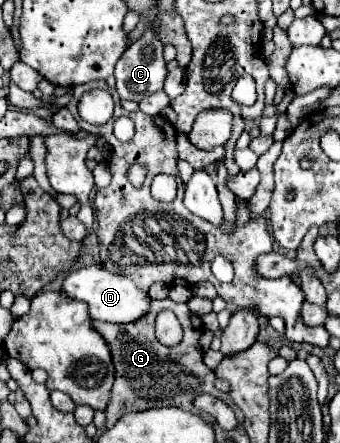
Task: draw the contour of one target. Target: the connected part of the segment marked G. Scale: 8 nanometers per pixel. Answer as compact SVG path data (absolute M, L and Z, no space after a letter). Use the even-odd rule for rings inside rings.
M170 297L150 299L150 311L138 321L126 325L92 321L92 325L108 343L116 369L110 403L106 407L106 427L112 427L128 411L146 411L152 407L180 407L184 411L192 411L192 399L200 393L210 393L230 403L230 399L214 387L216 377L202 361L202 321L188 309L186 303L176 303ZM160 309L172 309L182 325L184 337L174 347L162 345L154 335L154 319Z

